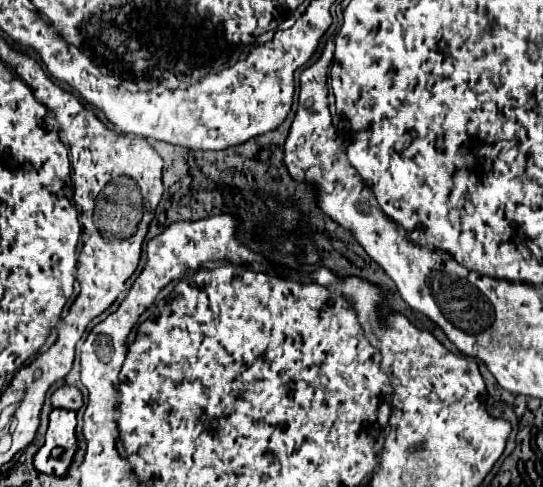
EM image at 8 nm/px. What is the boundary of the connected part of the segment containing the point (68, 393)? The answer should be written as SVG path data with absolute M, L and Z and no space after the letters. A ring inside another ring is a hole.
M63 385L51 395L51 403L53 403L55 409L73 409L73 411L77 411L83 405L81 391L77 387Z

